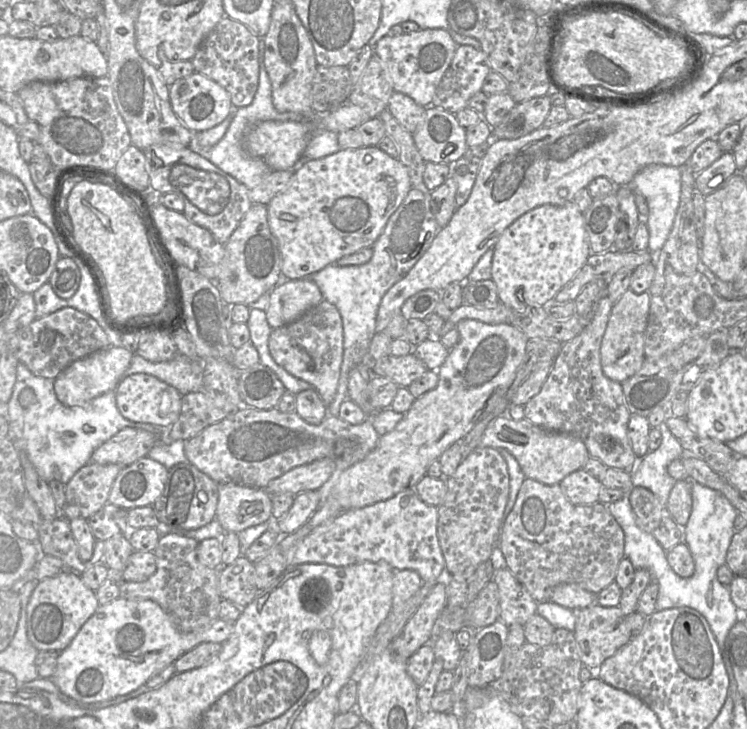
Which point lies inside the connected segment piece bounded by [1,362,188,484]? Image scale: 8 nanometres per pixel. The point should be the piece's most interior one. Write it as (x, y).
(59, 440)

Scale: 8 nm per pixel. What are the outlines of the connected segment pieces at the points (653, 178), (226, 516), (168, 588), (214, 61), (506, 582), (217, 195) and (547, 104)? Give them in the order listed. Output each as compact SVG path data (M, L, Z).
M652 164L645 167L640 172L638 172L633 178L633 181L630 185L625 185L625 186L630 186L630 188L635 193L642 194L647 200L648 207L649 207L649 214L647 216L648 219L647 227L649 230L648 250L652 254L657 254L662 249L672 230L675 216L680 204L681 181L682 181L681 172L679 167L663 165L663 164Z
M235 483L219 484L216 519L225 532L239 533L271 517L271 496L265 489Z
M174 533L162 534L154 549L155 573L142 582L120 582L119 598L156 602L182 633L206 630L219 619L222 597L219 591L219 568L206 567L198 560L198 543L191 537Z
M227 17L216 24L191 59L195 72L214 80L230 94L234 108L252 103L259 83L259 41L246 25Z
M508 568L493 572L492 581L499 591L500 617L507 626L524 625L528 619L537 613L537 602Z
M156 144L142 151L146 158L150 188L162 194L175 193L181 197L185 217L210 231L224 245L253 204L249 189L190 147Z
M548 95L518 103L495 128L492 139L517 139L542 127L552 104Z

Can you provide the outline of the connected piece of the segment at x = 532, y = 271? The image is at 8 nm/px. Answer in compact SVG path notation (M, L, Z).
M573 201L561 206L545 204L528 211L504 230L493 249L492 280L497 286L499 301L510 311L524 311L526 308L550 305L556 294L575 277L575 275L586 264L589 256L592 254L589 245L589 237L585 228L583 212L580 211L578 205Z

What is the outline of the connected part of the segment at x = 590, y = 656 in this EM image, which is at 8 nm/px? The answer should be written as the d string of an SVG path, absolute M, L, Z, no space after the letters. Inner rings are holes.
M594 603L576 611L576 623L573 631L578 645L578 653L584 667L599 667L603 661L615 654L621 647L626 645L632 638L626 615L616 607L603 607Z

